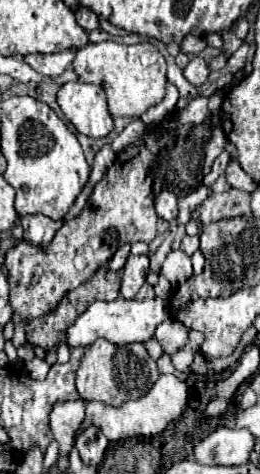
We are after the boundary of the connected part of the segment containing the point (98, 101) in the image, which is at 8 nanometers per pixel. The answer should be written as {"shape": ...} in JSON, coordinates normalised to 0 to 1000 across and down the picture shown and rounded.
{"shape":[[[250,175],[219,196],[219,217],[281,268],[335,289],[404,289],[435,272],[404,196],[381,179]]]}

